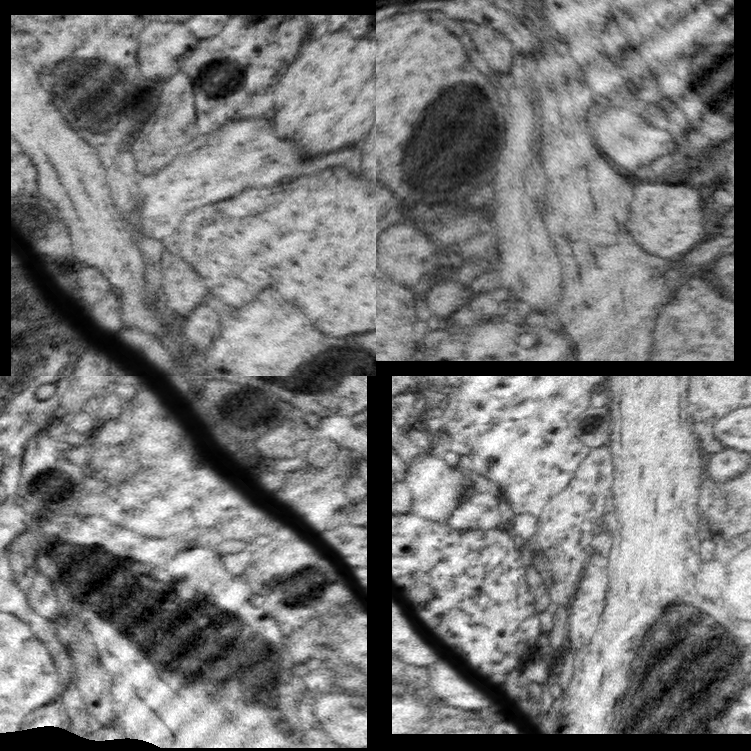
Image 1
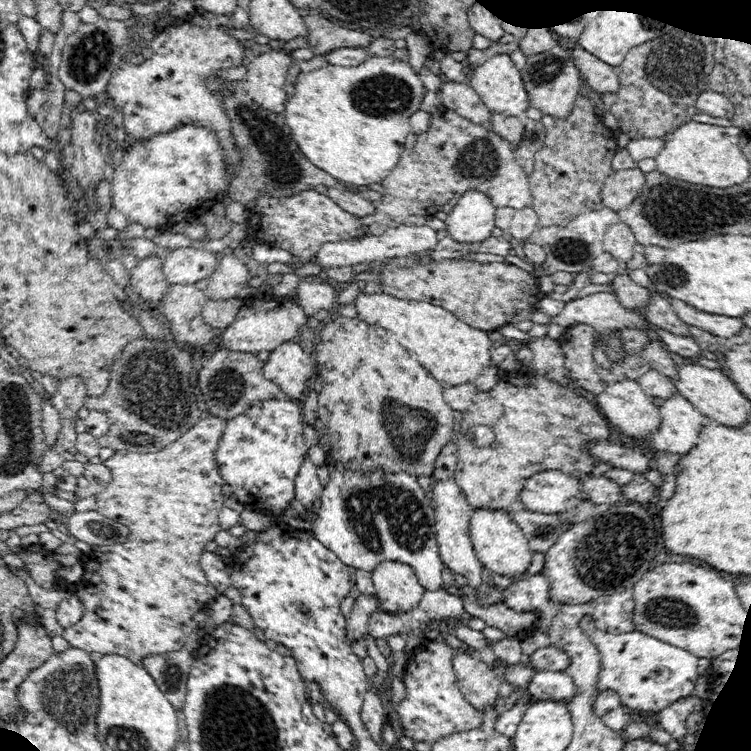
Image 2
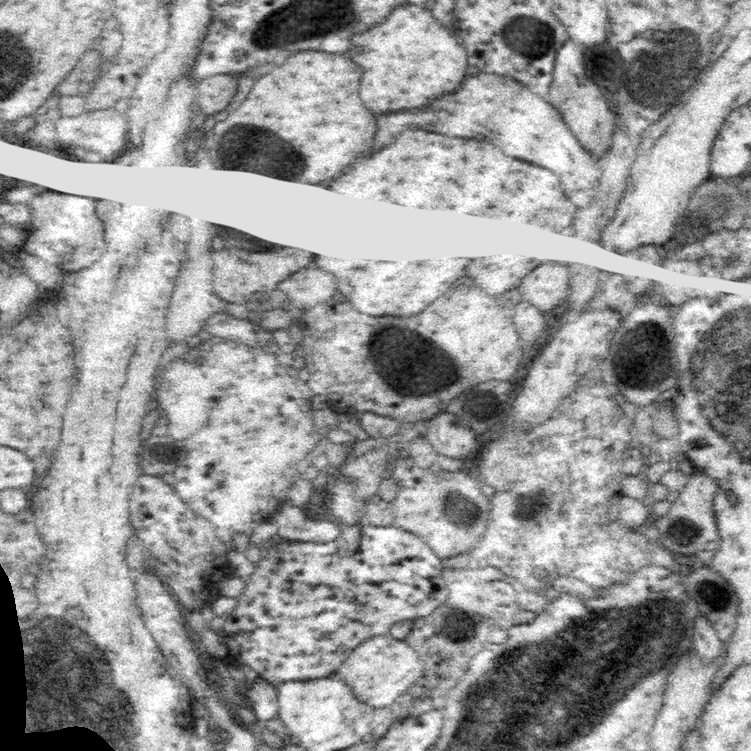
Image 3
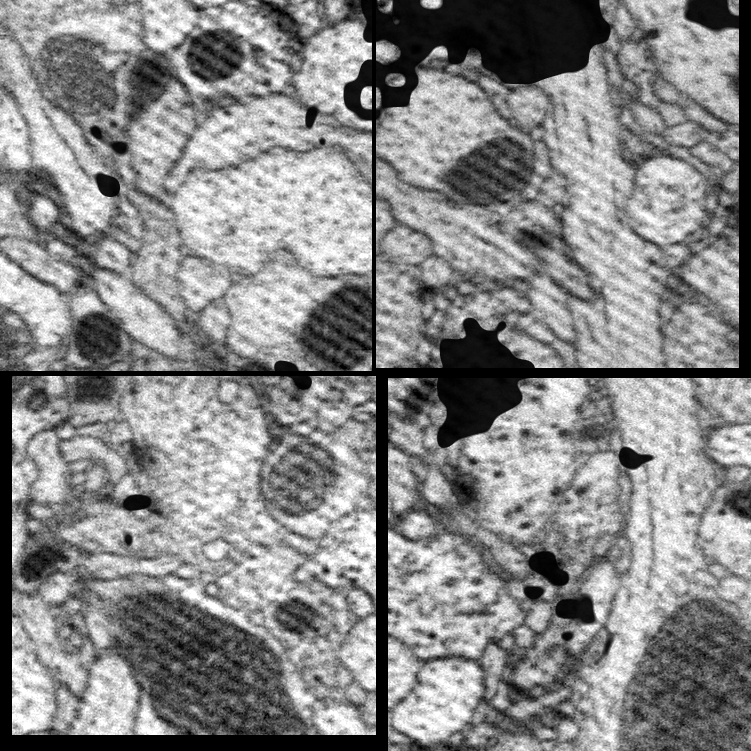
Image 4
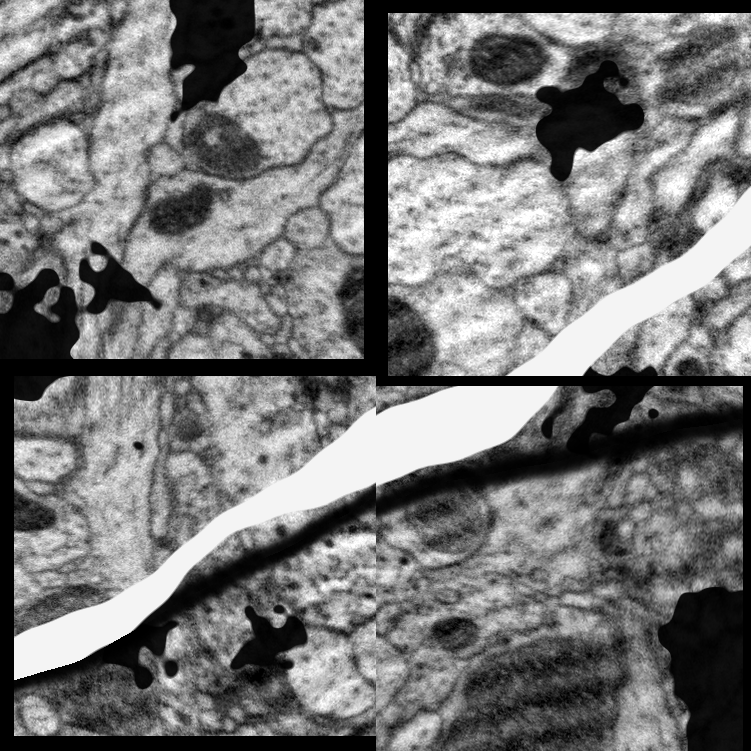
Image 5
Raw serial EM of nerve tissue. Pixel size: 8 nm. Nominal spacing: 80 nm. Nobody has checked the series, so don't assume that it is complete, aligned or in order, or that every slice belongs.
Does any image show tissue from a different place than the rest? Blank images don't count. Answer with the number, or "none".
2

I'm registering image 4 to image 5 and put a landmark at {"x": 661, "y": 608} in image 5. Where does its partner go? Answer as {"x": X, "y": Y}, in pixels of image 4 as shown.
{"x": 102, "y": 577}

